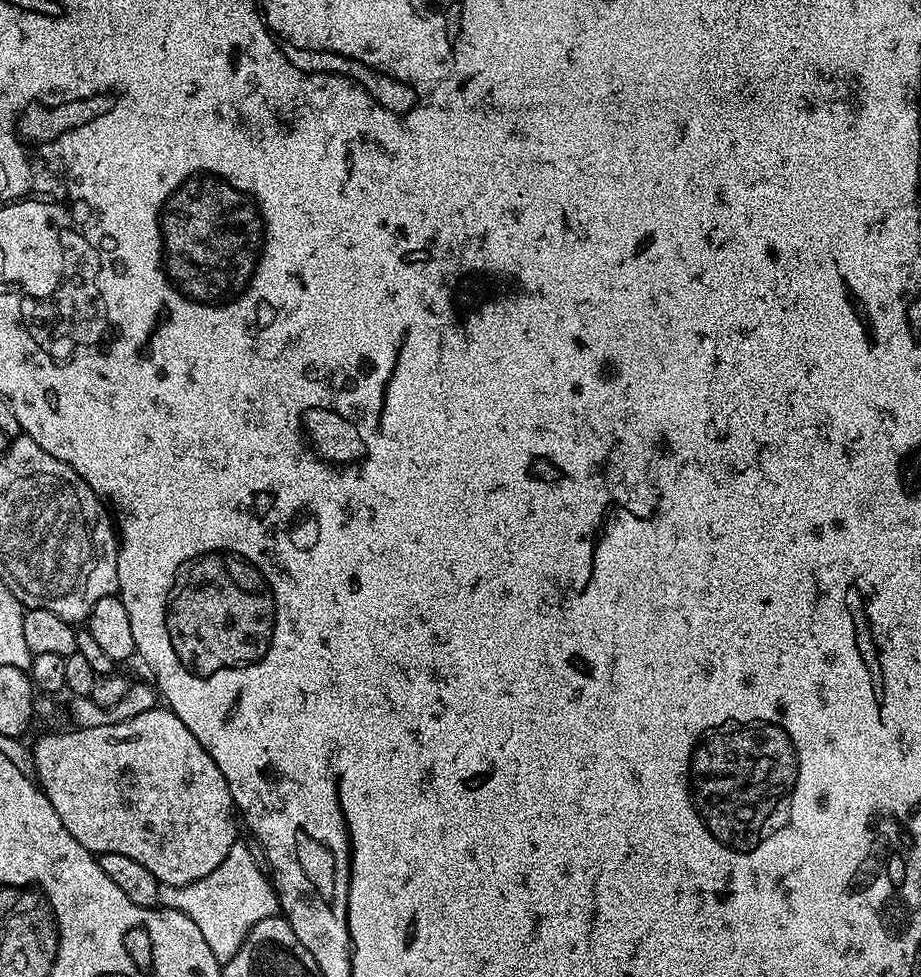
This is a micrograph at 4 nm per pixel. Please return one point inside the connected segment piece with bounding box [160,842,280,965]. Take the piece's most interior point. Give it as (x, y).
(228, 903)

